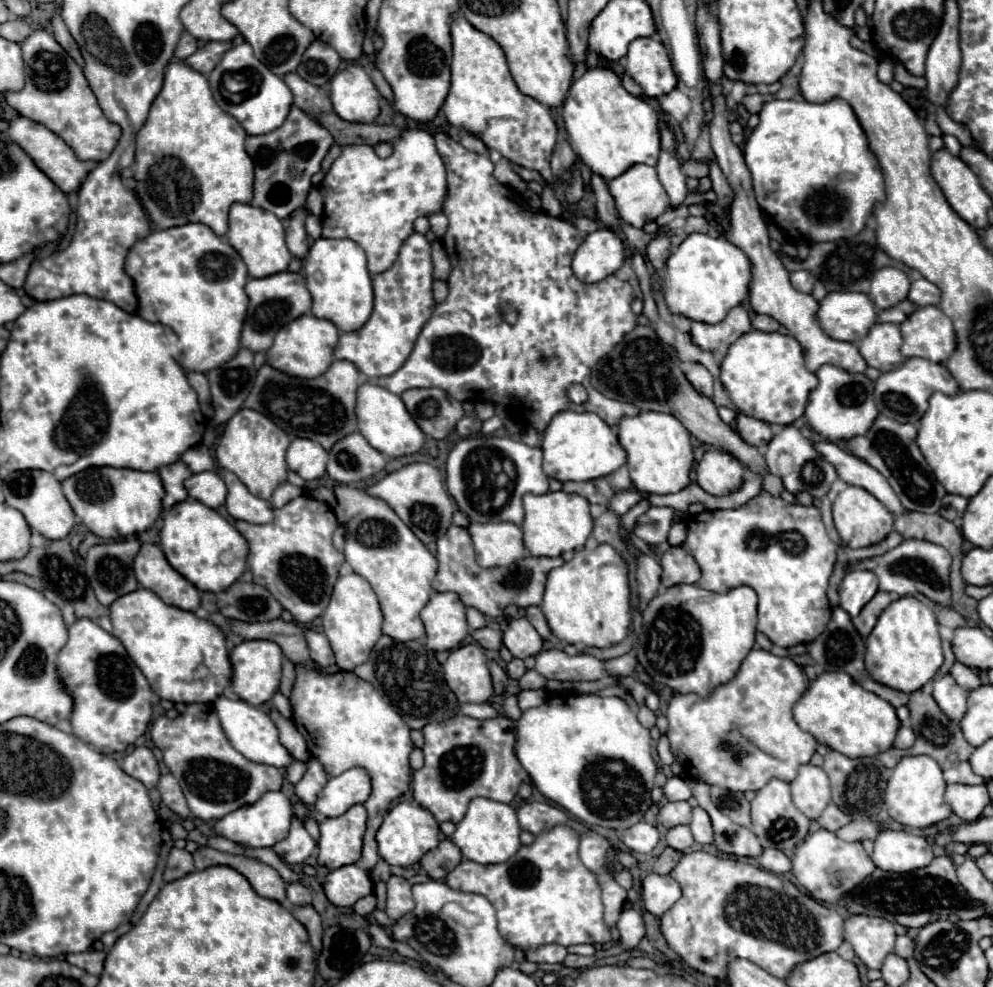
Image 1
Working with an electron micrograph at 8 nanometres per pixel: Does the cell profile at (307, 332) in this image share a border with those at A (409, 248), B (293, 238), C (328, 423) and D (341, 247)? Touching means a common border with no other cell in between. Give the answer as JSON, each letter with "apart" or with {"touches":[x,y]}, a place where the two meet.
{"A":{"touches":[335,345]},"B":"apart","C":{"touches":[297,376]},"D":{"touches":[327,320]}}

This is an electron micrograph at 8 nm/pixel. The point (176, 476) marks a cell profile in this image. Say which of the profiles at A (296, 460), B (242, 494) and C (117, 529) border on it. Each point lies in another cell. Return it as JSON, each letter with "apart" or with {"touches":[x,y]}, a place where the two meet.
{"A":"apart","B":"apart","C":{"touches":[162,489]}}

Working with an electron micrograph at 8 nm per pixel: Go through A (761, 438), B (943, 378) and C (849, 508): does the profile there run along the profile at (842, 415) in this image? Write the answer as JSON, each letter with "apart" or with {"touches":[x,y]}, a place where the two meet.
{"A":"apart","B":{"touches":[874,400]},"C":"apart"}

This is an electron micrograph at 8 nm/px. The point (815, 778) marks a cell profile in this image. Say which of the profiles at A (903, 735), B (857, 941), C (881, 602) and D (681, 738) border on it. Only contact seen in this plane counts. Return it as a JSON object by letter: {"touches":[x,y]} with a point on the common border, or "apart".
{"A":"apart","B":"apart","C":"apart","D":{"touches":[797,770]}}

